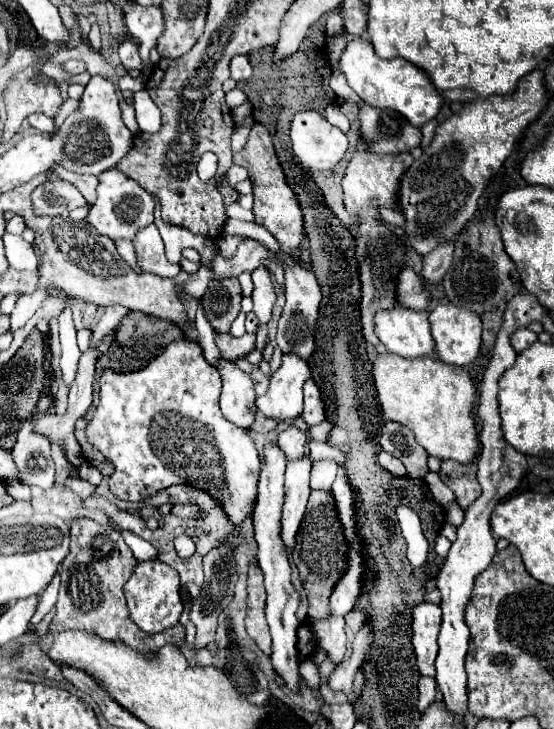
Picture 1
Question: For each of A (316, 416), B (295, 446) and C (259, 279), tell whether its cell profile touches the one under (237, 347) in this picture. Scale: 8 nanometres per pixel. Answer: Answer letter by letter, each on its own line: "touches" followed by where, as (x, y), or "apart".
A: apart
B: apart
C: touches (255, 340)

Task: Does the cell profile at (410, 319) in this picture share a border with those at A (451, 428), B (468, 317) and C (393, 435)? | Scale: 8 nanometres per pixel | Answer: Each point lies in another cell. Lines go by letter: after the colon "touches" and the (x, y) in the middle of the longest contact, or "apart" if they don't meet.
A: touches (409, 357)
B: touches (431, 334)
C: apart

